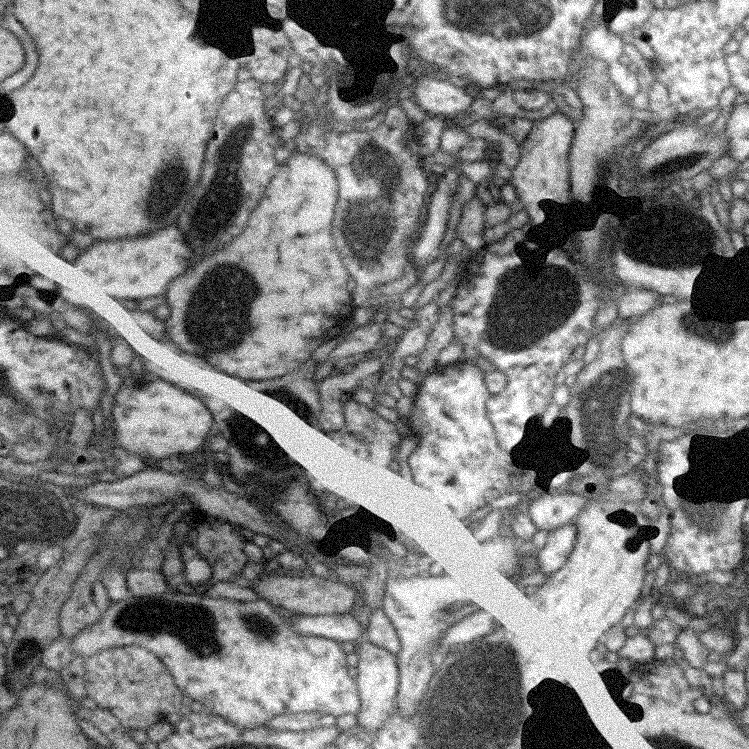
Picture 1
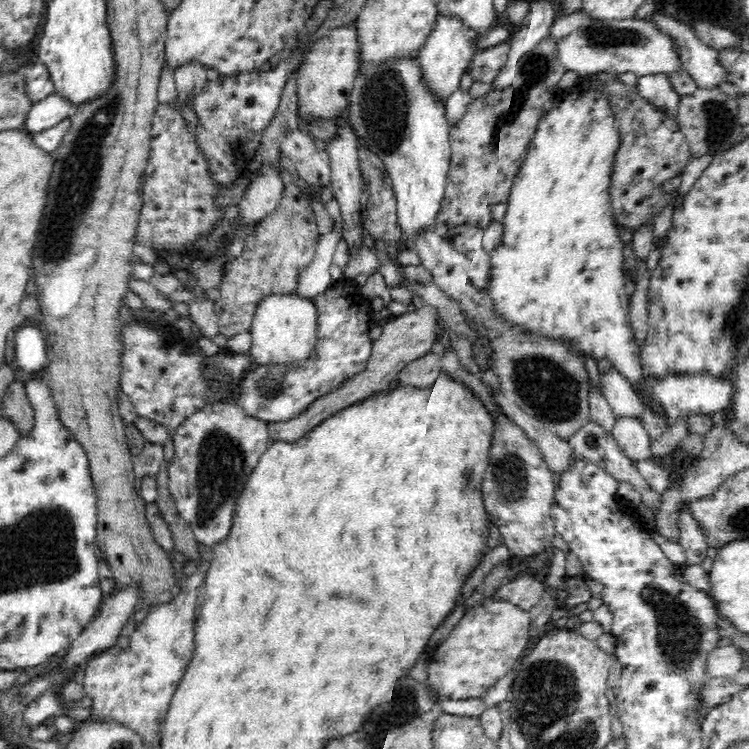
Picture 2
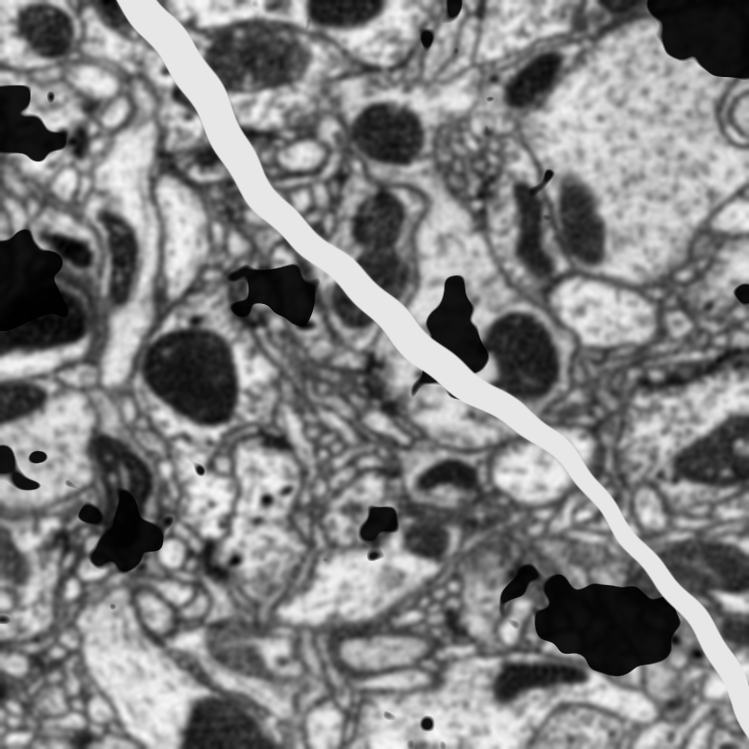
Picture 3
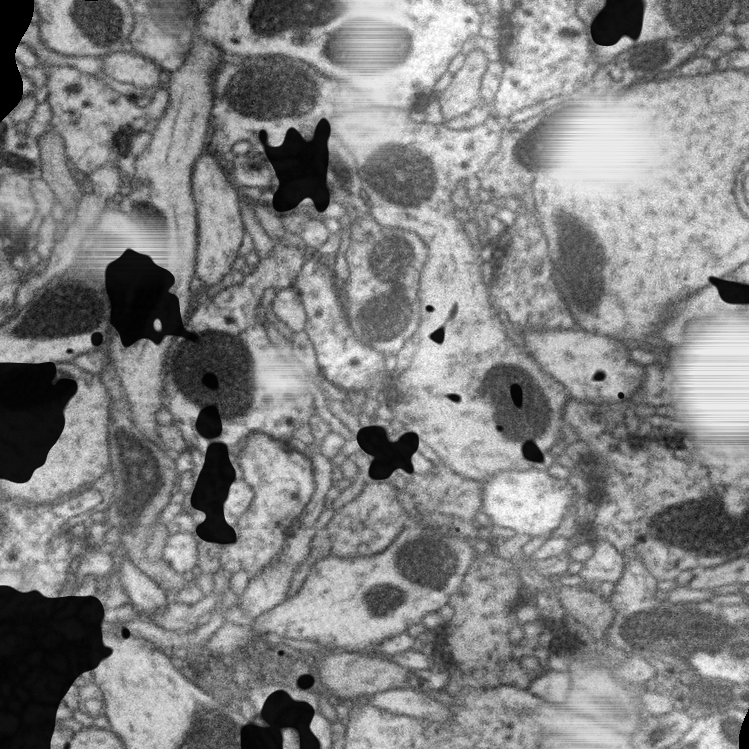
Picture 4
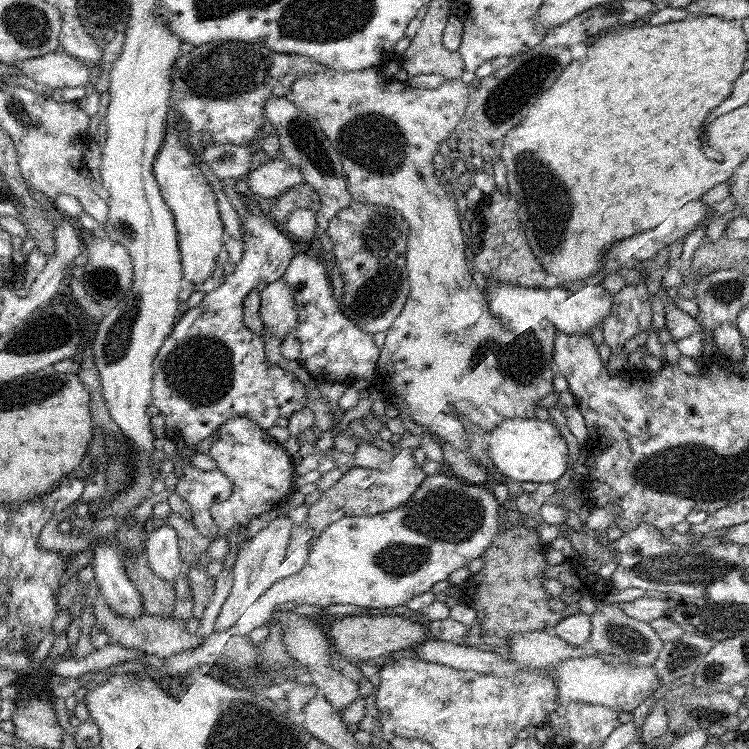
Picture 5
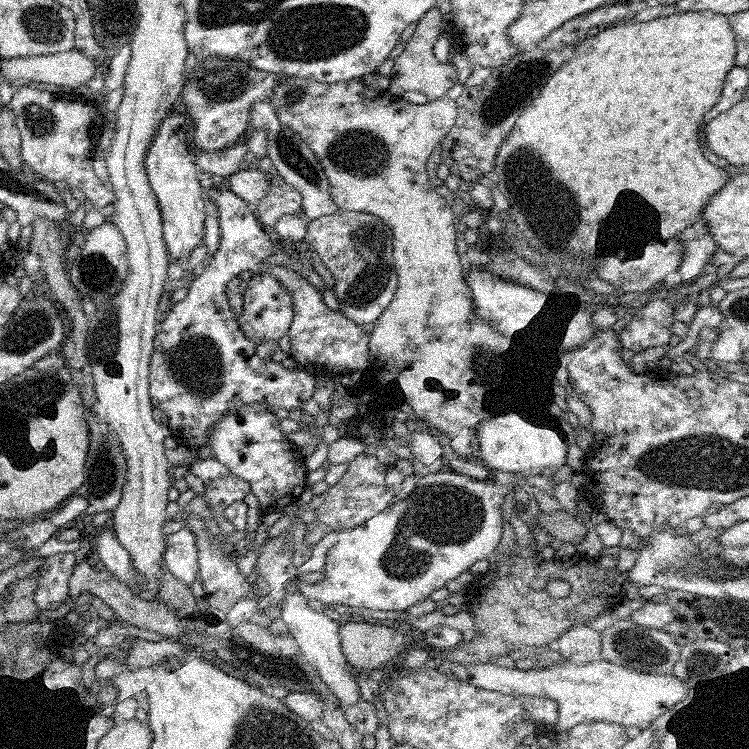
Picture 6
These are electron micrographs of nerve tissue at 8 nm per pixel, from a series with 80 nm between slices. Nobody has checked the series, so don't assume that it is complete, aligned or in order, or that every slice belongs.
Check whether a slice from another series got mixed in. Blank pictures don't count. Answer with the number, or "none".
2

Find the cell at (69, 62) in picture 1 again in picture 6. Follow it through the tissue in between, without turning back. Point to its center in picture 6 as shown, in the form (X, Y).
(610, 157)

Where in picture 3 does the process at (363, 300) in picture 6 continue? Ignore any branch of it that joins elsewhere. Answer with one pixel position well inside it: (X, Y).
(372, 248)

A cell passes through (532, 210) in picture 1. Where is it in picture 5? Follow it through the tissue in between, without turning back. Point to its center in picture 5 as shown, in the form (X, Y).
(202, 237)

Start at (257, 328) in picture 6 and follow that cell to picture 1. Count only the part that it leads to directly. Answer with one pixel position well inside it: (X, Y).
(469, 230)

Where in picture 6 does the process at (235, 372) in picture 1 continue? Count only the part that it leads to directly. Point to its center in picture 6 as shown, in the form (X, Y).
(459, 375)

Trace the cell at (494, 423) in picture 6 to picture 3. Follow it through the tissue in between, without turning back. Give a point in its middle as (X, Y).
(536, 474)

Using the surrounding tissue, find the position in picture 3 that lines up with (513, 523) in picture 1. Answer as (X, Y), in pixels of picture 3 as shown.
(210, 604)

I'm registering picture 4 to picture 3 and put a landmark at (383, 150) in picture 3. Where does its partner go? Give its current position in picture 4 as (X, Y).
(394, 191)

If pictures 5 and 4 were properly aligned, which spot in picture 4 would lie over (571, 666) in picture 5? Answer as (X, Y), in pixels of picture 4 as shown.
(543, 731)

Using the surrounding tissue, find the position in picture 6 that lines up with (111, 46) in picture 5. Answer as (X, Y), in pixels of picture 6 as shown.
(124, 49)

